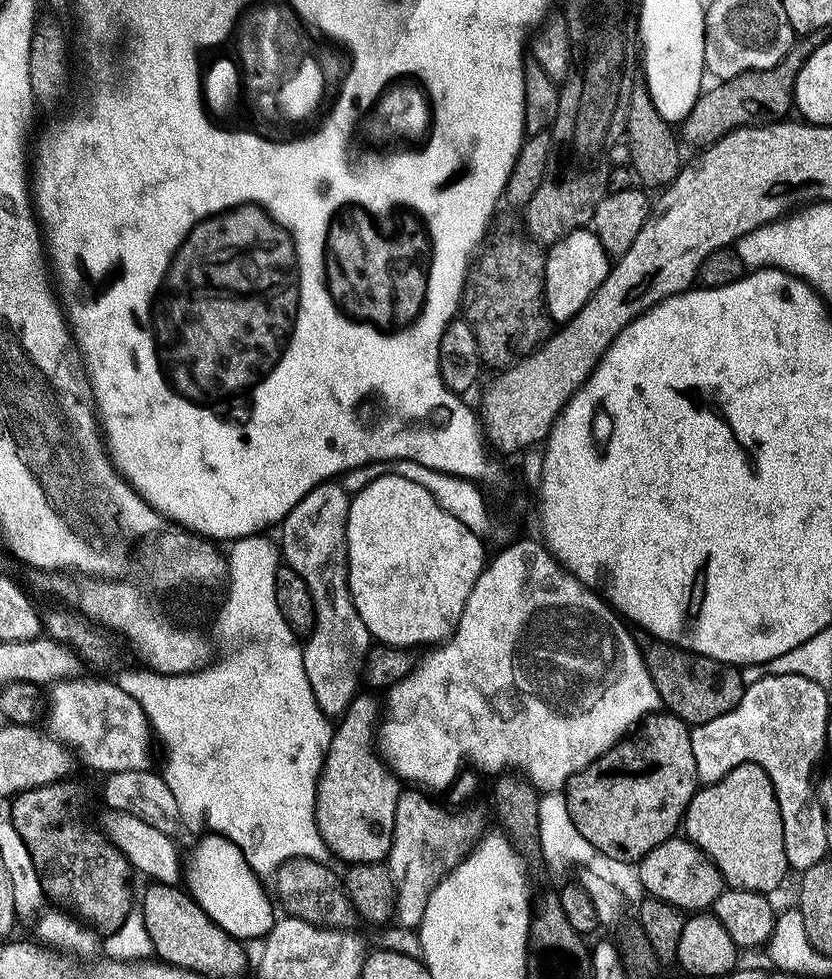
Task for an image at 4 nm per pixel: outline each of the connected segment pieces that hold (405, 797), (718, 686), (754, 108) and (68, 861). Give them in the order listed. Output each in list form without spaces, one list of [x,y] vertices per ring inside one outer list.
[[[420,790],[401,791],[395,806],[395,828],[386,863],[395,884],[397,925],[417,929],[434,886],[448,876],[485,833],[484,814],[474,808],[466,812],[446,812]]]
[[[648,636],[644,640],[641,643],[641,652],[647,669],[650,670],[663,707],[673,716],[693,728],[713,721],[714,718],[721,717],[738,706],[746,686],[735,665],[698,655],[655,637]]]
[[[794,42],[780,64],[766,70],[750,70],[746,74],[738,74],[729,80],[713,83],[709,92],[708,89],[701,91],[690,114],[679,125],[678,132],[683,143],[693,144],[693,149],[703,150],[736,128],[755,128],[757,124],[770,124],[785,119],[794,108],[792,90],[798,70],[806,58],[810,58],[812,49],[811,43]]]
[[[65,778],[54,784],[44,784],[40,788],[32,788],[21,792],[11,801],[10,819],[14,830],[18,830],[22,842],[26,842],[26,850],[30,850],[30,859],[34,861],[34,870],[38,870],[38,878],[42,882],[42,890],[53,905],[70,910],[73,917],[79,918],[85,925],[91,926],[97,933],[107,934],[118,930],[122,922],[134,912],[134,896],[132,900],[132,876],[134,870],[128,860],[114,846],[107,831],[95,828],[84,817],[84,800],[80,797],[80,788]]]

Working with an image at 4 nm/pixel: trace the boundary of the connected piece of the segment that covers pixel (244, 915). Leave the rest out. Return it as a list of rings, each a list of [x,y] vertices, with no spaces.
[[[216,833],[204,836],[192,852],[190,871],[187,869],[184,874],[189,896],[202,906],[216,925],[237,940],[249,942],[256,938],[263,939],[273,927],[276,913],[271,897],[268,898],[261,886],[261,879],[236,844]]]

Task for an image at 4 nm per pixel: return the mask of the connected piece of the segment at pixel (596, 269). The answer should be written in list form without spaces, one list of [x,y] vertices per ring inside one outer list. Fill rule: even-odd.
[[[579,228],[566,234],[547,249],[544,258],[544,301],[548,307],[548,317],[554,322],[567,322],[590,302],[594,290],[602,286],[608,277],[610,257],[598,242],[595,232]]]

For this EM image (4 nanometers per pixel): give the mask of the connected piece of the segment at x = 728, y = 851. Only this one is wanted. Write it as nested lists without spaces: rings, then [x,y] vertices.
[[[740,764],[738,767],[729,770],[721,780],[715,780],[713,784],[703,785],[703,787],[696,791],[694,798],[690,802],[687,810],[685,810],[682,832],[687,839],[691,840],[696,847],[702,849],[714,861],[716,869],[724,876],[724,883],[727,887],[772,894],[772,891],[783,882],[784,875],[789,875],[790,869],[788,867],[788,859],[786,858],[786,842],[782,834],[782,814],[778,806],[776,791],[770,782],[770,774],[766,774],[766,770],[762,770],[762,766],[758,766],[757,764]]]

